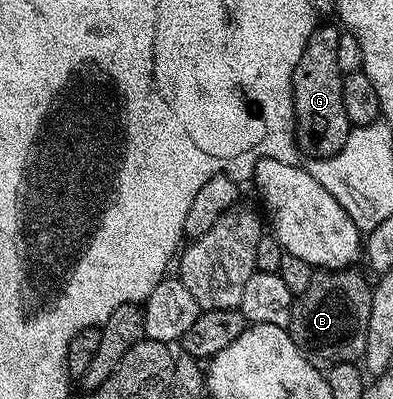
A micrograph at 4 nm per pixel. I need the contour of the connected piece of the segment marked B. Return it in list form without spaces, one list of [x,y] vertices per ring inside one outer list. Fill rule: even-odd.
[[[352,267],[337,271],[314,271],[310,285],[294,299],[289,337],[311,362],[311,366],[328,370],[340,364],[360,361],[367,346],[367,318],[371,318],[373,289]]]

